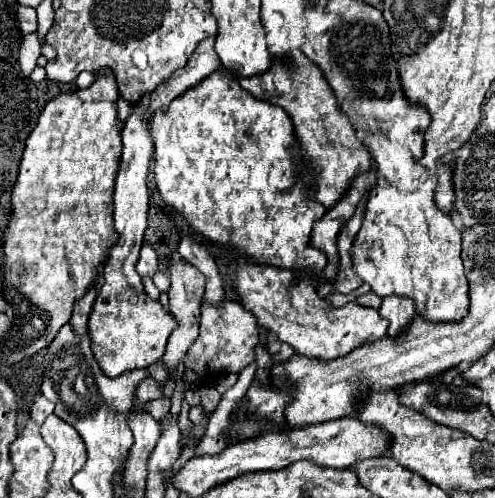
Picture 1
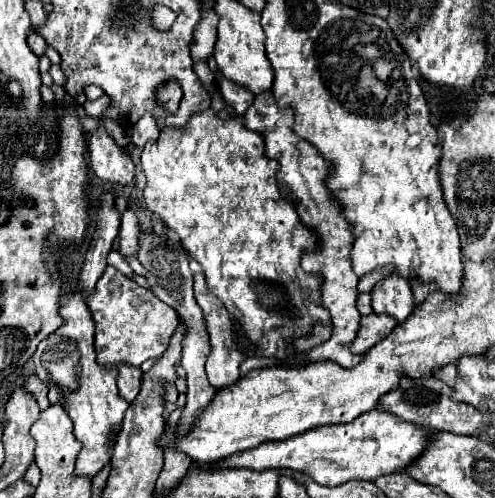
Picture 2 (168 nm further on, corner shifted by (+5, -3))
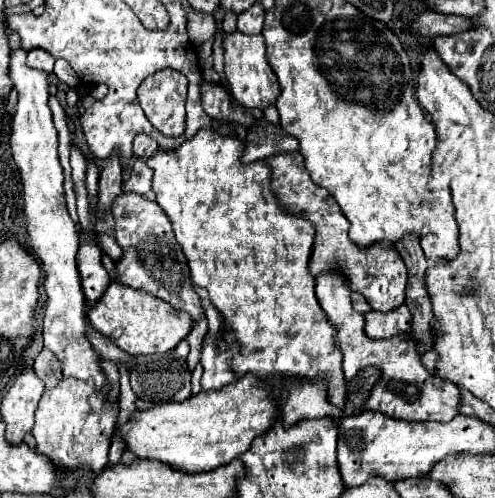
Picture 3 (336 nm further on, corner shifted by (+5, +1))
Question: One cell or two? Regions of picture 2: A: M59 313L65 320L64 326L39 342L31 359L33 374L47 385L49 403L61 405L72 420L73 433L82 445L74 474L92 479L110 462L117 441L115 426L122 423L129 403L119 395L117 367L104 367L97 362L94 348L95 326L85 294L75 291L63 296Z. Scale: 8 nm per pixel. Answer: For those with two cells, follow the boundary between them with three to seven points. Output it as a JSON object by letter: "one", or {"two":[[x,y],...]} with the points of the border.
{"A":"one"}

